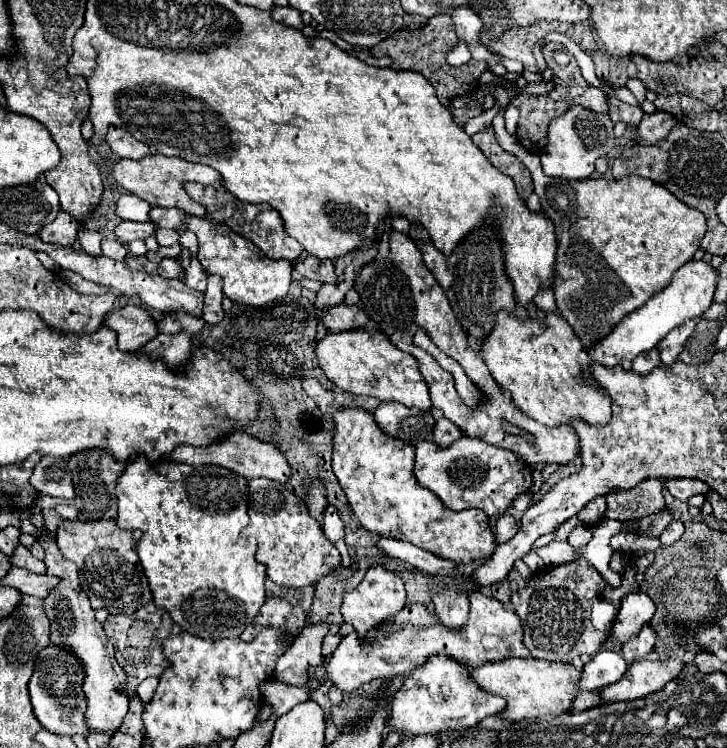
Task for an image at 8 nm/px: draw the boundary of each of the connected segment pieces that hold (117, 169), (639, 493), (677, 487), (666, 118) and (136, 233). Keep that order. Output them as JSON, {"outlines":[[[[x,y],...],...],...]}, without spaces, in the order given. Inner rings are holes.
{"outlines":[[[[161,153],[157,155],[147,155],[139,161],[133,161],[133,159],[121,159],[119,163],[113,165],[113,177],[115,181],[127,189],[129,193],[137,195],[139,199],[147,201],[151,207],[153,203],[157,207],[177,207],[177,209],[183,209],[185,213],[189,215],[195,215],[195,217],[207,217],[207,209],[203,209],[203,205],[195,203],[187,191],[185,191],[185,183],[187,181],[193,181],[193,183],[201,183],[201,185],[219,185],[221,183],[221,175],[207,167],[207,165],[199,165],[199,163],[189,163],[189,161],[183,161],[181,157],[165,157]]],[[[659,479],[641,481],[635,489],[625,491],[623,495],[607,495],[607,511],[613,513],[615,521],[635,521],[643,515],[651,515],[665,509],[663,493]]],[[[667,479],[665,487],[679,501],[687,501],[693,495],[707,495],[709,493],[709,485],[705,485],[699,479]]],[[[655,111],[655,113],[645,113],[641,123],[637,125],[637,143],[639,145],[655,145],[659,143],[663,137],[667,137],[667,133],[673,129],[675,125],[675,117],[671,117],[671,113],[665,111]]],[[[123,221],[115,227],[115,235],[117,239],[121,239],[121,243],[131,243],[135,239],[145,241],[147,237],[155,235],[157,225],[153,221],[143,221],[143,223],[135,223],[135,221]]]]}

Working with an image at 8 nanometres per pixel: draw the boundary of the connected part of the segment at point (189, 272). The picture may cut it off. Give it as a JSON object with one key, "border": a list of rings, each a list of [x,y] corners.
{"border":[[[191,261],[189,269],[185,269],[185,283],[191,285],[193,289],[199,289],[199,291],[205,291],[207,287],[207,273],[203,271],[203,267],[199,265],[199,261]]]}

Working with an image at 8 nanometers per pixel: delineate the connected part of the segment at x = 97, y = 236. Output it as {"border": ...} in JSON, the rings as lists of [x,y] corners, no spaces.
{"border":[[[83,227],[79,231],[79,243],[83,247],[83,251],[89,255],[89,257],[99,257],[103,255],[101,251],[101,233],[99,231],[91,231],[87,227]]]}

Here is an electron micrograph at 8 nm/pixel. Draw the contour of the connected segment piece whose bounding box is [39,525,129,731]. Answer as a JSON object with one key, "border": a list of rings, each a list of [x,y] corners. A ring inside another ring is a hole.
{"border":[[[45,525],[39,527],[39,533],[41,533],[39,543],[45,549],[43,561],[47,565],[47,573],[61,577],[61,583],[45,599],[47,617],[51,617],[51,643],[73,649],[73,653],[85,665],[87,675],[85,675],[83,691],[87,693],[87,723],[91,731],[115,731],[123,723],[123,717],[127,715],[127,709],[129,709],[129,695],[125,691],[127,673],[117,663],[113,643],[103,633],[103,625],[95,619],[95,611],[89,603],[89,597],[83,593],[79,585],[77,567],[71,561],[61,557],[57,539]]]}

